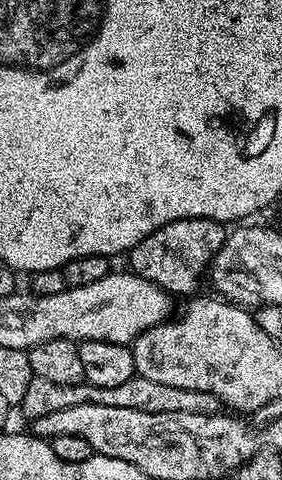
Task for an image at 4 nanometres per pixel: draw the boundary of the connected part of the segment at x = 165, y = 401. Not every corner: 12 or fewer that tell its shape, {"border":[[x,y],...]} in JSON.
{"border":[[135,375],[122,386],[33,376],[19,411],[29,421],[66,406],[126,406],[215,416],[214,394]]}

